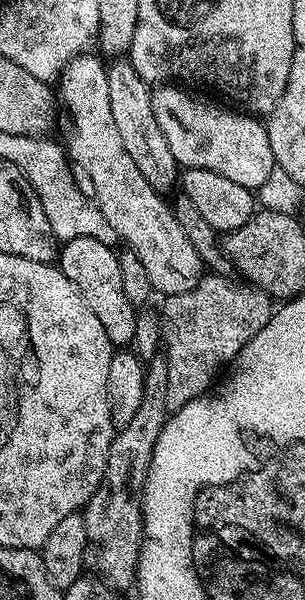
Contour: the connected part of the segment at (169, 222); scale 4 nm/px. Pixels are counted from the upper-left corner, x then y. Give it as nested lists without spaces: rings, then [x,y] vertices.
[[[90,55],[72,58],[56,80],[57,99],[58,96],[62,99],[63,110],[74,119],[64,139],[69,159],[80,172],[82,167],[83,174],[90,179],[94,187],[92,199],[104,218],[108,218],[112,230],[116,230],[119,241],[125,244],[126,240],[125,247],[144,262],[148,282],[152,282],[155,293],[178,296],[181,292],[191,292],[204,275],[202,259],[188,234],[180,230],[173,207],[162,201],[163,193],[140,174],[136,162],[132,162],[132,154],[124,150],[116,122],[112,122],[112,106],[108,106],[107,65]]]

